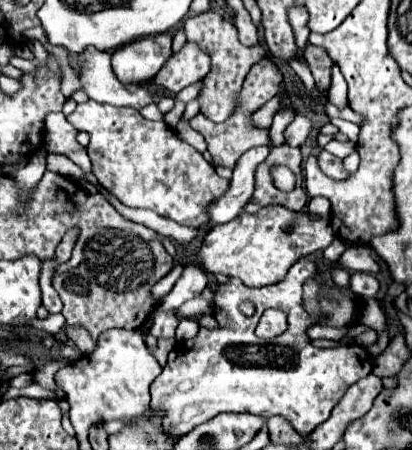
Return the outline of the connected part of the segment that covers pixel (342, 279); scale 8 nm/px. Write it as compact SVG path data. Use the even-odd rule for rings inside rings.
M335 266L335 268L331 268L331 274L333 274L333 280L337 282L339 288L347 288L349 286L349 278L351 278L351 272L349 270Z

